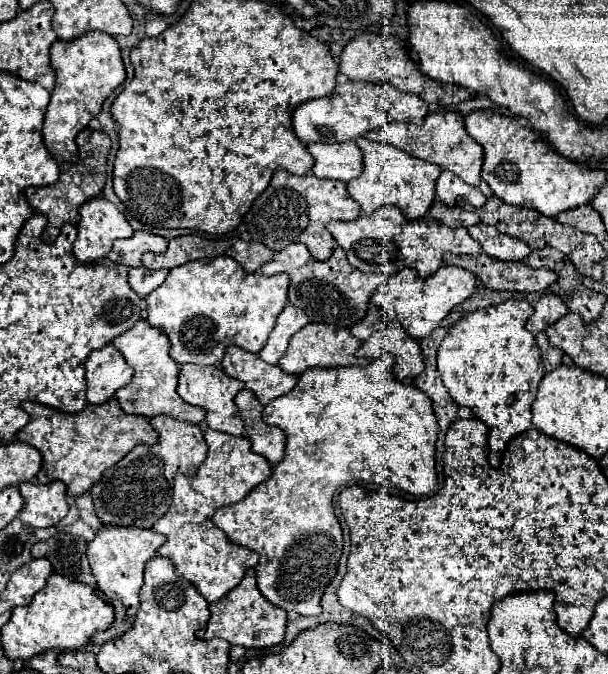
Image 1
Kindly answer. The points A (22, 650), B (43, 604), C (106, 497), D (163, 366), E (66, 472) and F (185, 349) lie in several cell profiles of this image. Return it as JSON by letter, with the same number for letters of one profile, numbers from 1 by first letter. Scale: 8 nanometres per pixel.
{"A":1,"B":1,"C":2,"D":3,"E":4,"F":5}

